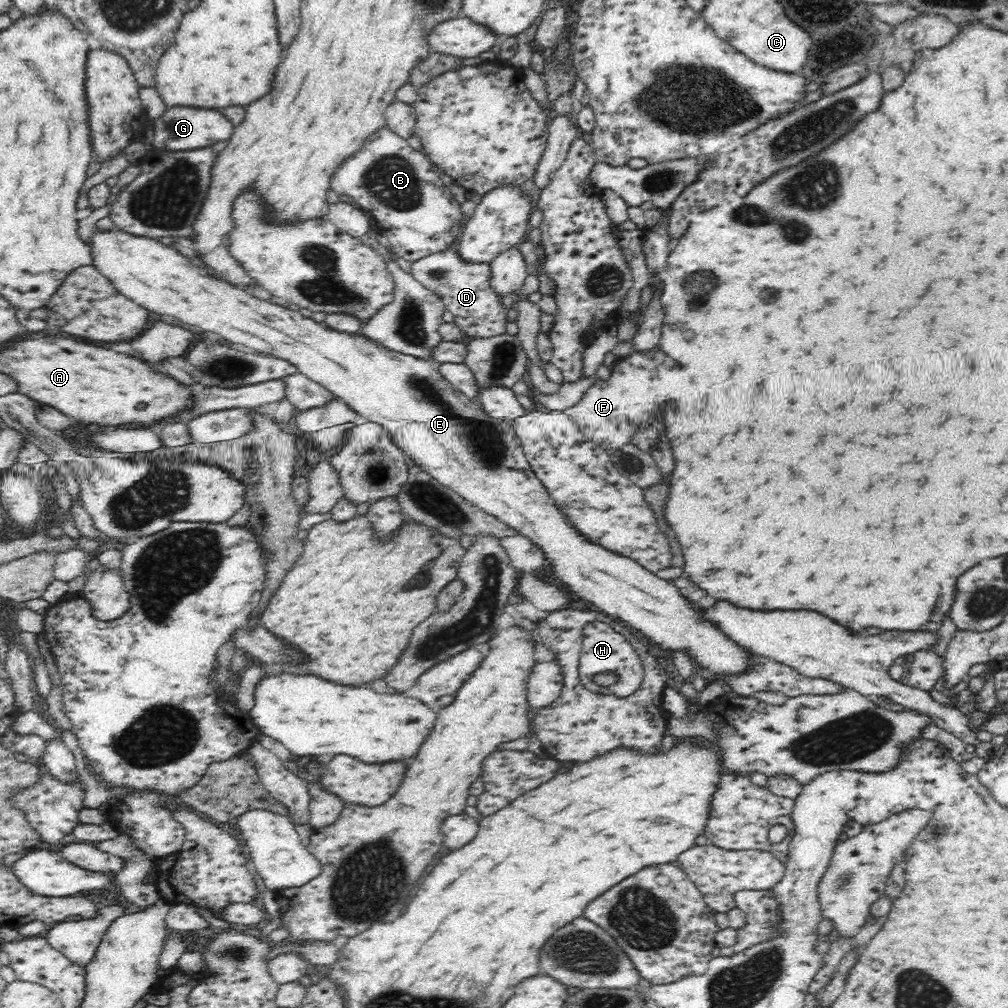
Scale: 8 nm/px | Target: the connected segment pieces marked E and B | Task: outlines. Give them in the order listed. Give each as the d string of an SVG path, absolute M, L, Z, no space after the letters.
M96 228L89 245L93 265L103 276L110 278L118 292L122 292L136 304L148 308L154 314L176 318L180 324L198 326L204 332L220 334L224 340L232 342L231 346L238 344L238 347L252 352L287 360L305 377L326 387L336 399L342 400L354 412L370 422L381 424L402 452L424 472L486 514L495 516L506 526L517 530L518 535L526 536L535 545L542 546L542 552L546 554L547 563L552 565L554 574L580 598L592 602L598 610L606 612L608 616L620 618L630 628L642 632L650 642L662 646L664 650L686 652L702 669L712 673L738 674L750 668L750 650L726 638L712 622L704 620L700 606L686 600L676 586L642 568L632 558L614 554L582 538L582 534L578 534L578 530L570 526L570 520L562 514L562 510L550 500L546 487L536 477L527 461L510 422L488 416L478 402L468 399L439 373L439 363L436 361L390 350L368 339L362 332L338 333L338 330L329 328L323 322L314 322L310 317L302 316L299 311L255 298L230 281L211 276L207 268L157 239L128 234L118 229L102 232Z
M384 128L366 140L366 146L350 156L332 178L332 190L348 196L374 220L392 251L409 262L454 247L462 227L460 204L432 169L431 160L408 144L408 139Z

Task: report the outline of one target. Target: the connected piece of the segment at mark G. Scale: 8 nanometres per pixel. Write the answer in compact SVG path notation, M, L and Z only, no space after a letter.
M173 106L153 119L154 148L168 148L170 151L188 151L206 148L218 140L228 140L234 132L234 126L228 118L224 118L218 110L202 110L190 106Z

